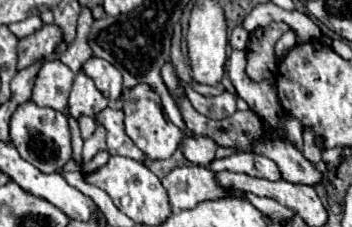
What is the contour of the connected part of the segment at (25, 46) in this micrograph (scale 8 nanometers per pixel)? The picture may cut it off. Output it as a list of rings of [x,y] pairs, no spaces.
[[[44,25],[40,31],[32,33],[30,37],[20,39],[20,43],[18,43],[18,69],[24,69],[28,65],[48,59],[54,53],[60,39],[62,39],[62,33],[58,33],[56,25]]]

